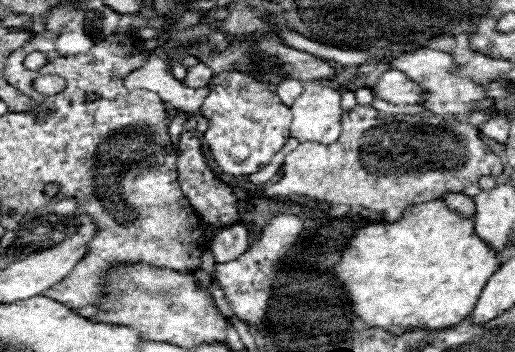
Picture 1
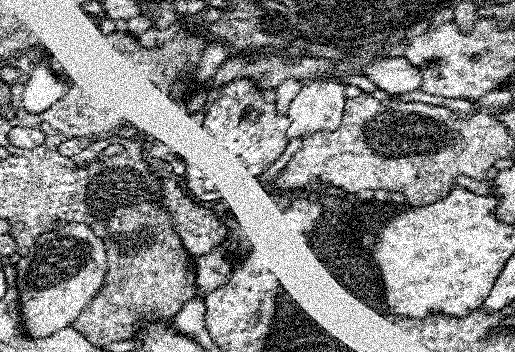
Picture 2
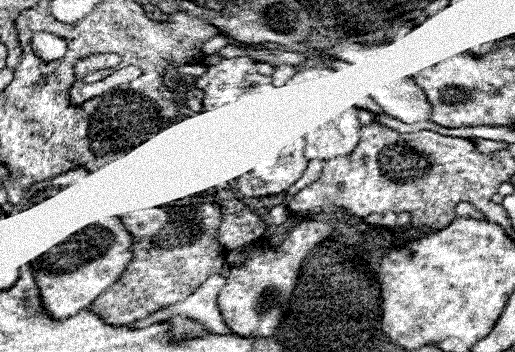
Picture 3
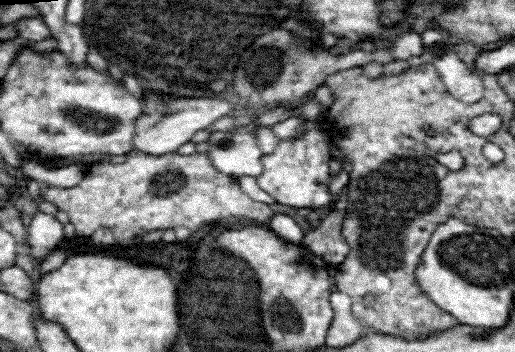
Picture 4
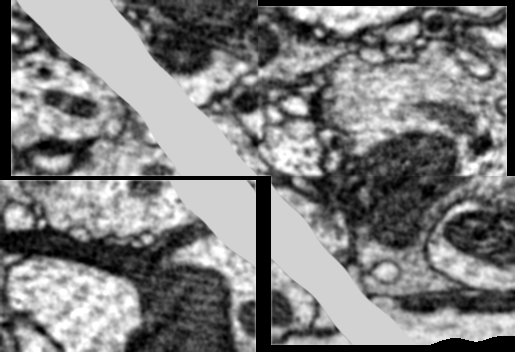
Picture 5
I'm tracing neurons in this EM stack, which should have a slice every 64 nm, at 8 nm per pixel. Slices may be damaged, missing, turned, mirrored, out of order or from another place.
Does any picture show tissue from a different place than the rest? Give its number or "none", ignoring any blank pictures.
none

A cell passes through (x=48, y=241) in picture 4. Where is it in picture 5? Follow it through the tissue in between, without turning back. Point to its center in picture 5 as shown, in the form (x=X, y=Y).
(x=18, y=221)

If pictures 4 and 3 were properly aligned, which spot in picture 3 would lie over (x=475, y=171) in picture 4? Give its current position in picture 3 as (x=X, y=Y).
(x=54, y=109)

